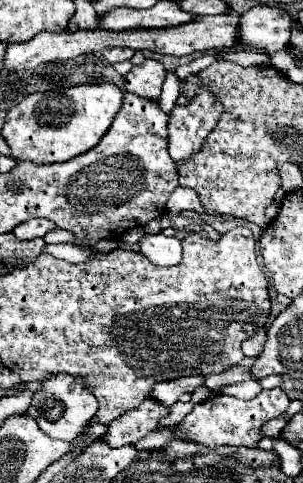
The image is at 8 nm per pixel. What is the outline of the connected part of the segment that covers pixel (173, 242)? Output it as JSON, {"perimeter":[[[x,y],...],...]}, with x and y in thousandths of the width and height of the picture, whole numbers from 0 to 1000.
{"perimeter":[[[535,482],[521,487],[475,487],[462,495],[469,524],[528,553],[587,549],[601,536],[601,507],[587,491],[548,491]]]}

